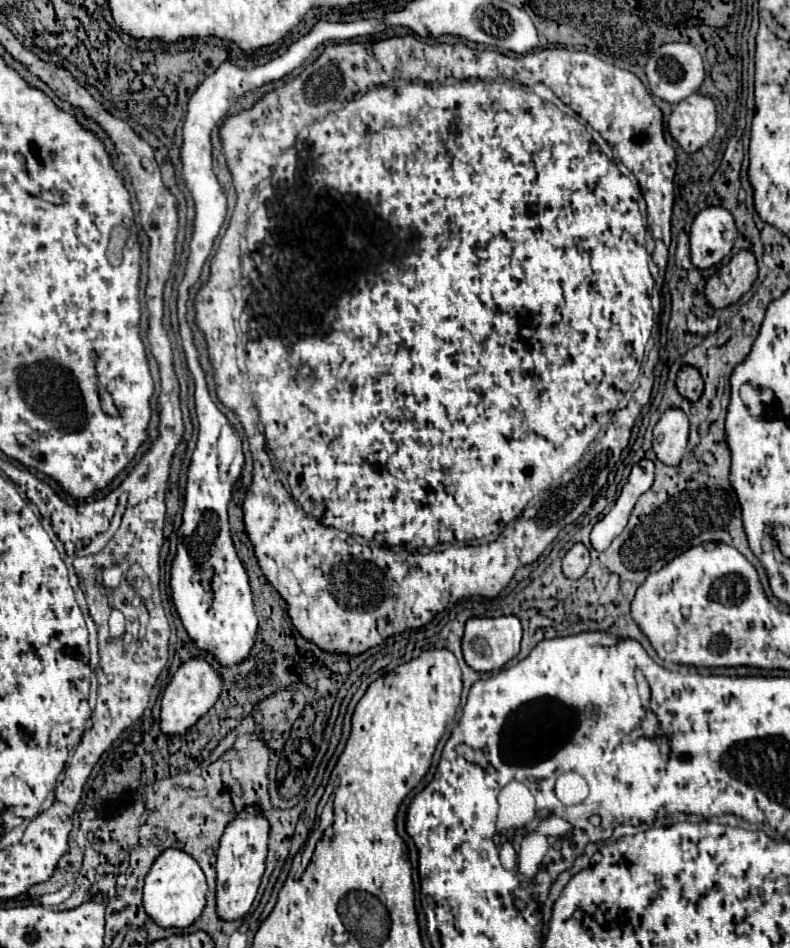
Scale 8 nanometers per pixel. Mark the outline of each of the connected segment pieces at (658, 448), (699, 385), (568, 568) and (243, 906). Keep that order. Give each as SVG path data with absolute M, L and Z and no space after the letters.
M669 408L653 430L653 450L663 464L677 466L685 454L689 420L681 408Z
M681 366L677 374L677 390L683 398L697 402L703 394L703 378L697 368L693 366Z
M575 544L563 558L563 574L567 578L581 578L589 568L589 550L583 544Z
M253 806L237 814L237 818L225 828L217 852L217 912L223 920L237 920L249 912L257 896L261 876L265 872L267 842L269 842L269 822Z

